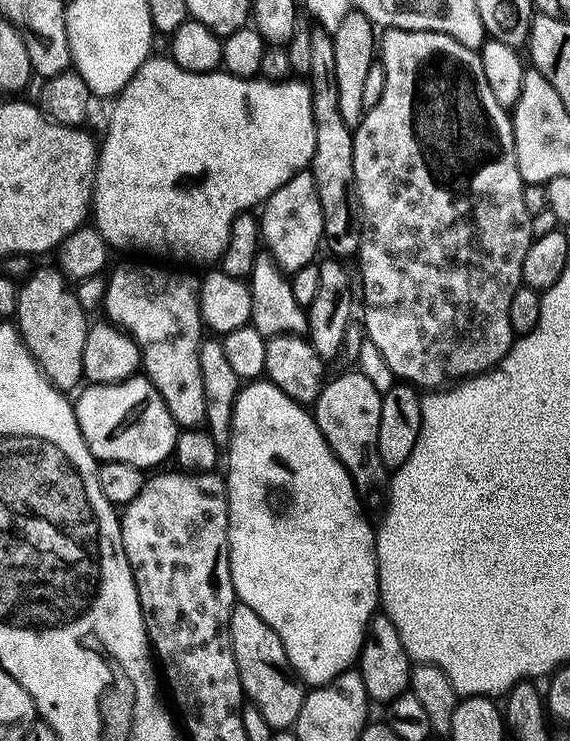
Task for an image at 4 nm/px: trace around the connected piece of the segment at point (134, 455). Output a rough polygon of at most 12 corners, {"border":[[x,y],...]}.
{"border":[[147,375],[92,384],[75,405],[97,461],[141,470],[182,429]]}

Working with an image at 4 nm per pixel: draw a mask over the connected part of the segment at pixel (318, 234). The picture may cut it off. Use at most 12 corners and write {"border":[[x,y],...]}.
{"border":[[305,170],[263,205],[262,240],[288,274],[325,243]]}

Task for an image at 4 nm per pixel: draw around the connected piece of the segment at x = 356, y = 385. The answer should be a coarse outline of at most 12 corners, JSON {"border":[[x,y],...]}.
{"border":[[354,370],[325,383],[316,424],[369,509],[390,492],[384,394]]}

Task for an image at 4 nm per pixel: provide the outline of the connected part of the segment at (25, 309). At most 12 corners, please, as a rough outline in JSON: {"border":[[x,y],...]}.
{"border":[[67,276],[19,289],[24,345],[59,392],[85,379],[90,320]]}

